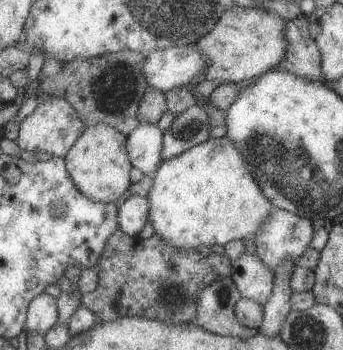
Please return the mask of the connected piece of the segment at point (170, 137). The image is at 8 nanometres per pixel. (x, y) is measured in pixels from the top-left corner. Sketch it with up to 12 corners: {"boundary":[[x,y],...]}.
{"boundary":[[203,106],[174,116],[162,132],[161,159],[209,139]]}

